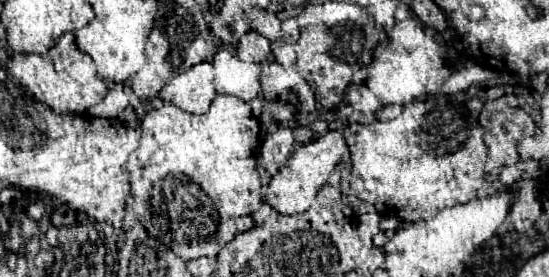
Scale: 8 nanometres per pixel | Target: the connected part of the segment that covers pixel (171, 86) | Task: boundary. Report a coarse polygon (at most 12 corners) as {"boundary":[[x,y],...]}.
{"boundary":[[200,62],[174,76],[160,98],[204,114],[214,96],[212,68]]}

